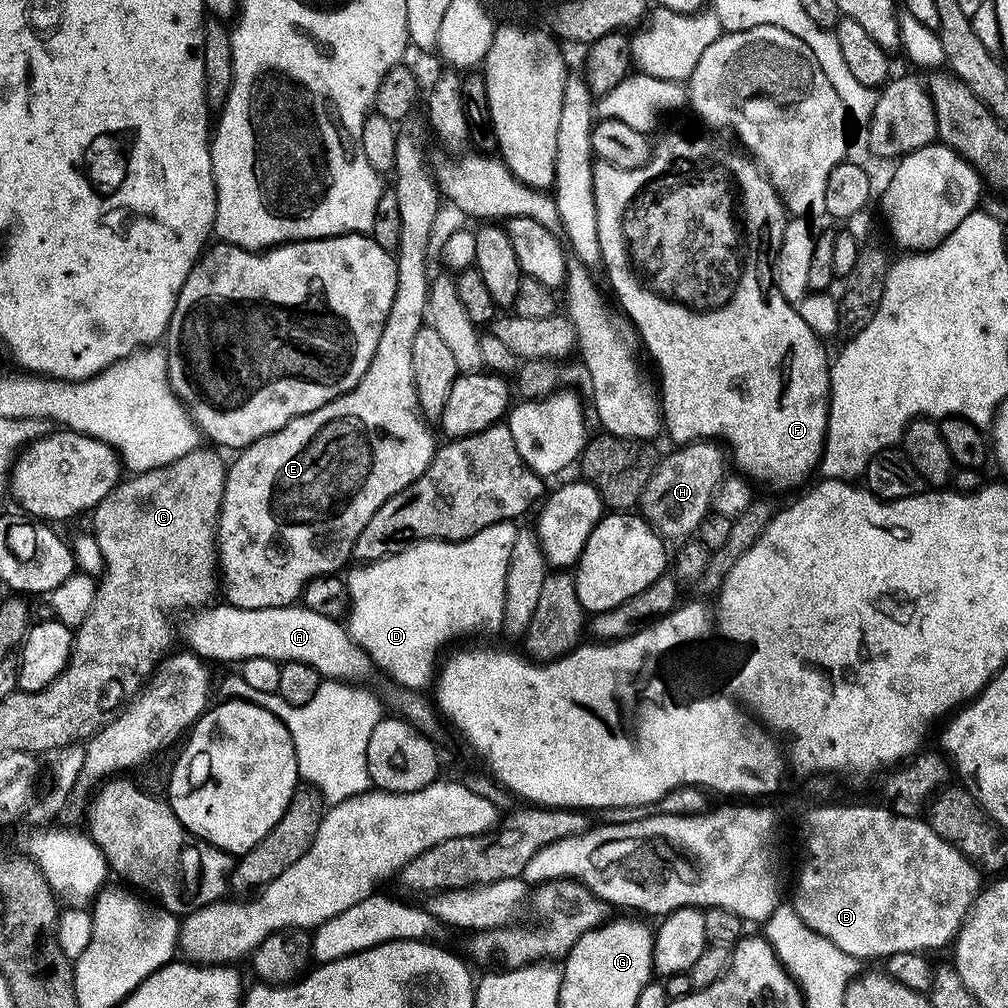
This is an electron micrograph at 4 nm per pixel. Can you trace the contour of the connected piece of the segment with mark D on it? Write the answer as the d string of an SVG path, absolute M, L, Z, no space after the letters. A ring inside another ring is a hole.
M505 522L486 526L486 530L465 540L417 540L390 556L356 566L360 568L349 574L348 582L346 578L346 600L350 605L346 629L353 643L367 654L377 669L389 672L398 683L405 684L405 689L423 689L423 684L433 679L434 665L443 644L467 632L480 632L491 620L503 621L507 564L517 529L515 523Z

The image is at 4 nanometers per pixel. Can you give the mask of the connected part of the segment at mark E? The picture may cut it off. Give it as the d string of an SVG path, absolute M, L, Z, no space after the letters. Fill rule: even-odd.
M401 131L397 135L393 169L394 175L396 174L394 187L396 197L398 198L398 211L402 213L402 230L400 231L398 246L394 253L396 257L398 284L394 290L394 302L390 306L388 317L382 326L382 334L378 338L378 350L374 350L374 358L370 362L366 374L362 374L359 382L346 394L334 398L326 406L322 406L310 414L302 414L298 418L286 422L286 426L282 426L282 430L271 432L262 438L258 438L249 448L243 449L237 455L240 457L233 464L231 461L227 465L226 471L228 477L224 483L224 501L220 507L220 519L216 529L216 547L218 549L218 576L222 581L222 596L224 592L225 597L223 596L223 599L229 605L236 605L240 608L286 607L288 605L295 605L301 599L304 587L312 579L318 579L319 576L331 576L337 571L335 568L342 567L347 560L350 560L352 548L356 544L358 534L362 534L362 530L366 530L366 522L370 522L370 518L374 518L377 510L390 498L394 498L394 494L406 490L426 471L430 466L432 456L437 450L438 440L432 437L432 432L428 429L430 427L429 421L422 418L421 411L417 407L411 347L414 346L414 338L417 337L420 328L425 327L426 324L426 309L428 307L430 283L427 248L428 243L432 240L432 227L436 224L436 215L440 212L442 193L438 187L438 181L433 169L431 167L428 169L428 160L424 157L424 144L412 132Z

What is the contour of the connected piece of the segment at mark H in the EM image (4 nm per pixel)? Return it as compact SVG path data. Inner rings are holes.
M698 440L677 448L680 448L677 452L670 453L665 460L663 457L657 463L638 505L639 515L668 542L680 542L695 533L698 525L709 515L714 490L718 490L726 475L726 452L719 443Z

